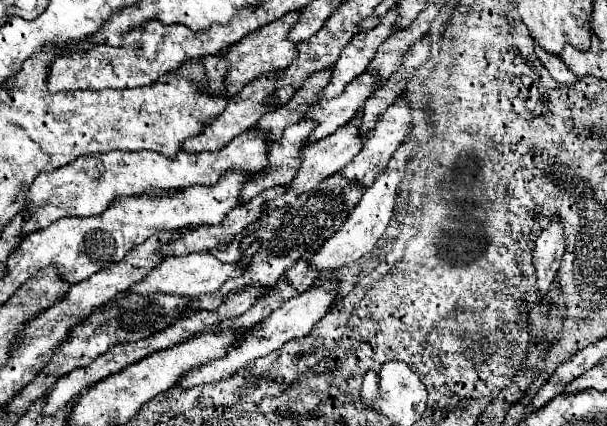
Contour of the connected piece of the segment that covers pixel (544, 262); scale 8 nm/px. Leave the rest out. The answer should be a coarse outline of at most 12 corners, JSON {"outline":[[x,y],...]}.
{"outline":[[557,218],[533,246],[539,294],[547,294],[565,252]]}

